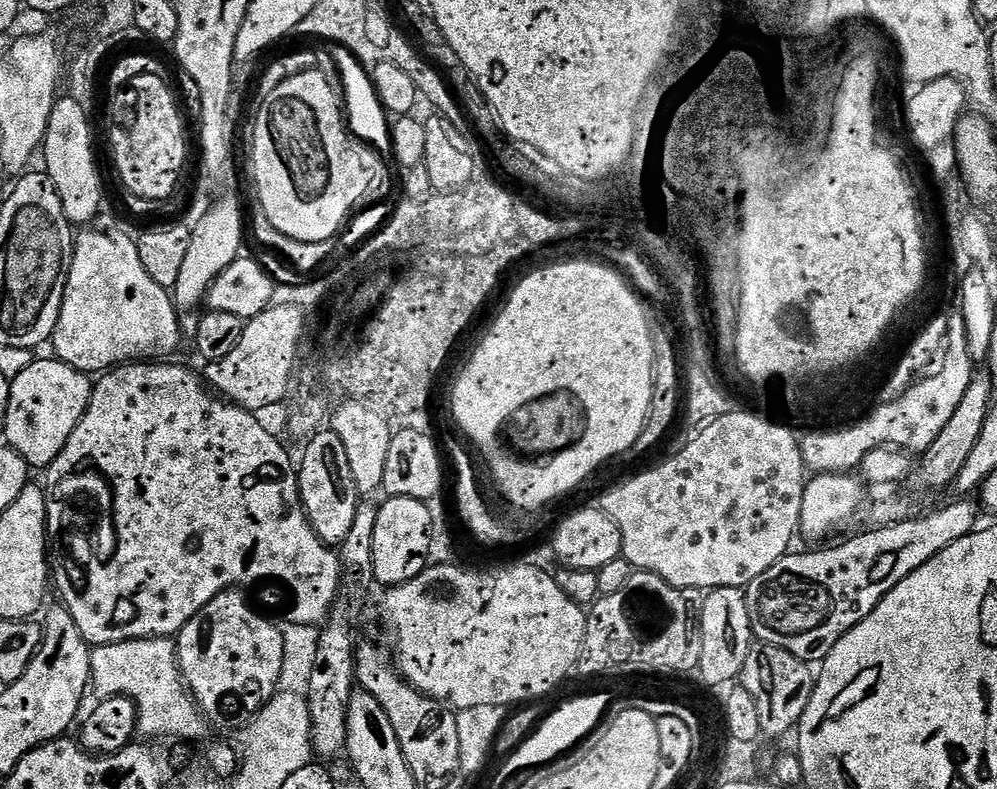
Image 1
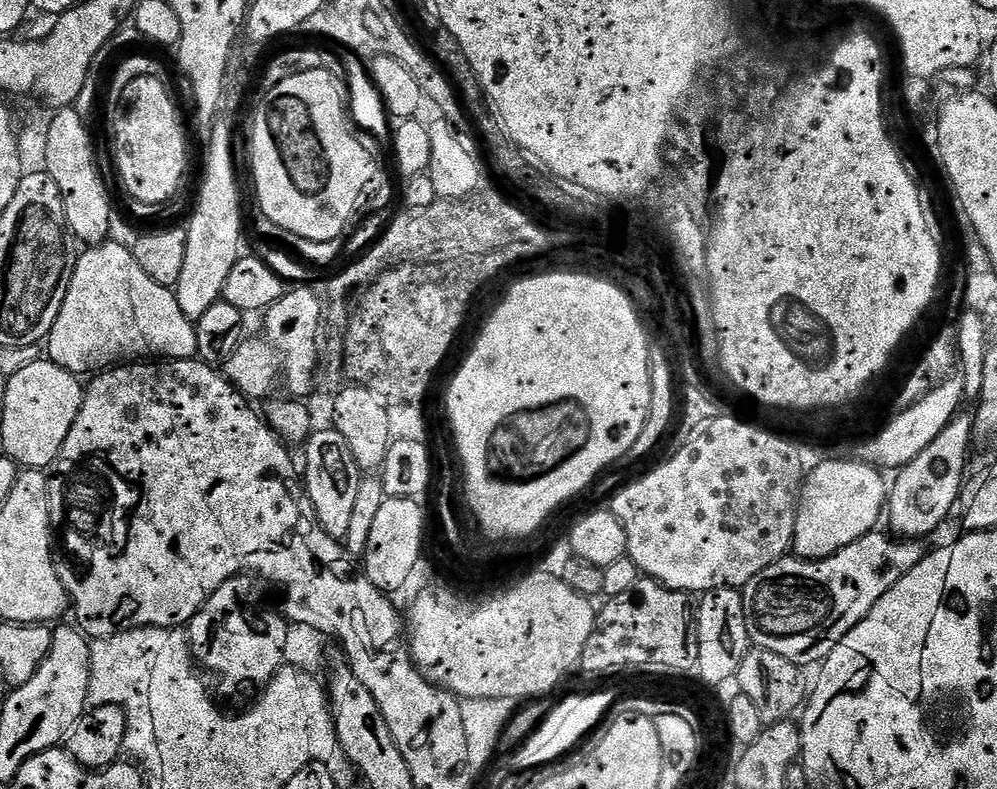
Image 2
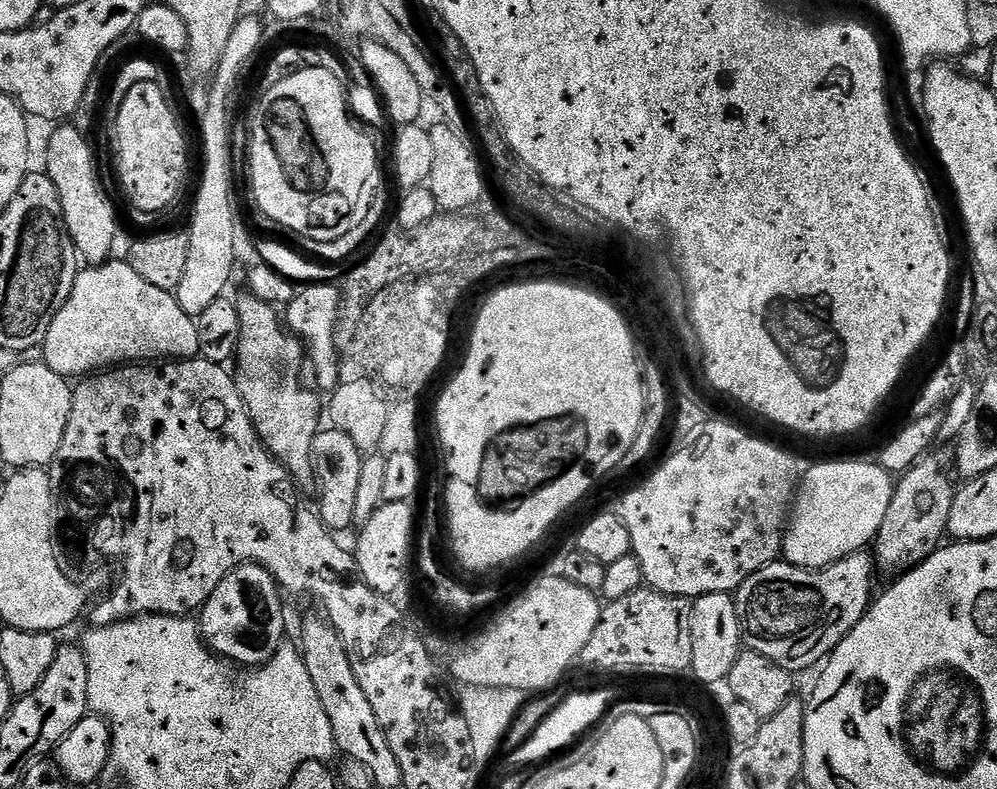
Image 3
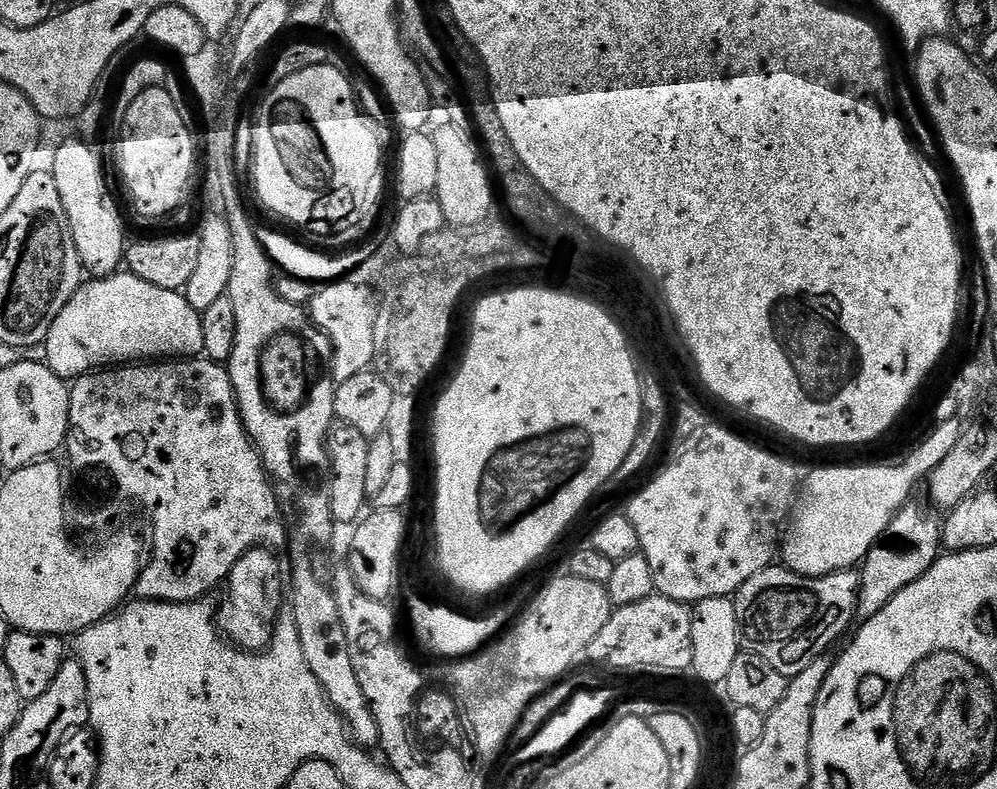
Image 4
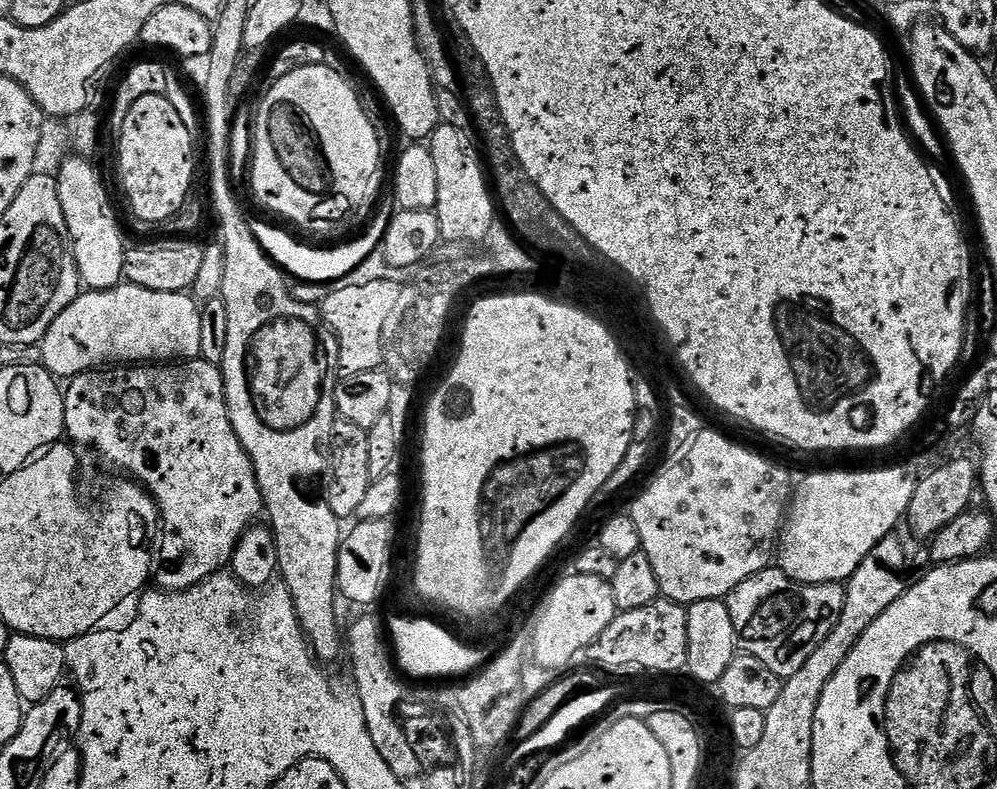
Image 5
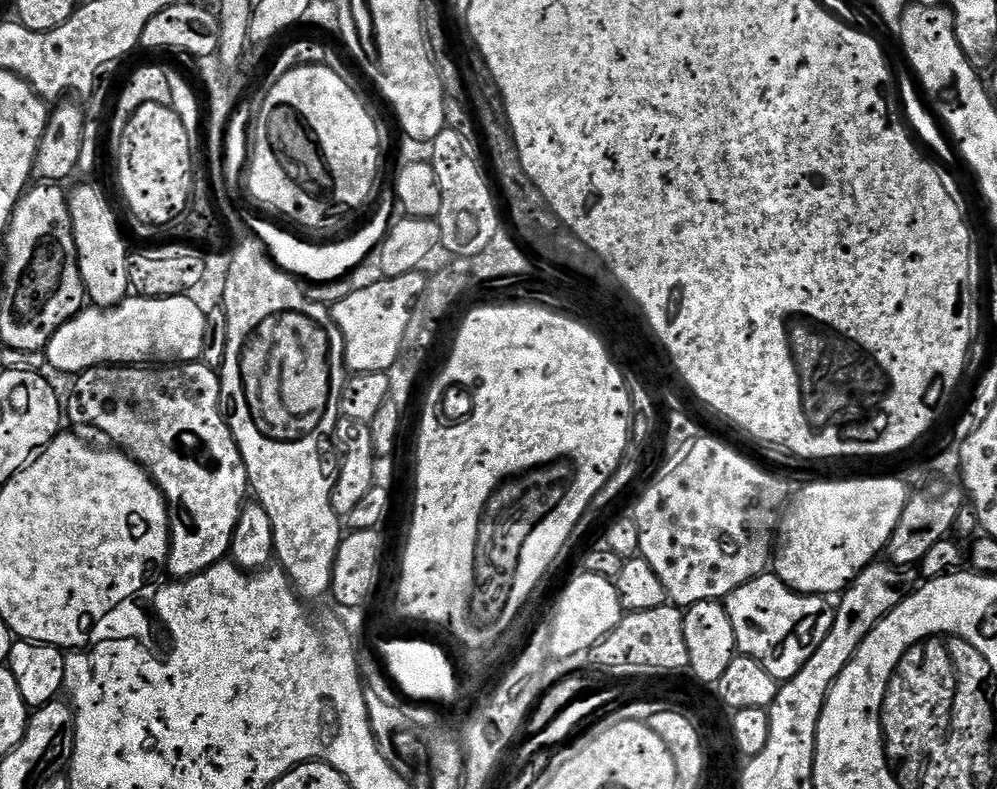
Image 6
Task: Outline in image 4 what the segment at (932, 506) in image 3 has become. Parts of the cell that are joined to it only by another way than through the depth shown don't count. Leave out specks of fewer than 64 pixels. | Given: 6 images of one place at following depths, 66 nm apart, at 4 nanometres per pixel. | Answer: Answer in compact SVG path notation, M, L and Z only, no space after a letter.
M909 502L896 511L896 516L880 535L880 540L870 549L862 561L860 593L856 603L856 615L861 621L870 619L894 594L901 592L910 582L918 582L930 566L942 555L942 520L931 507Z

